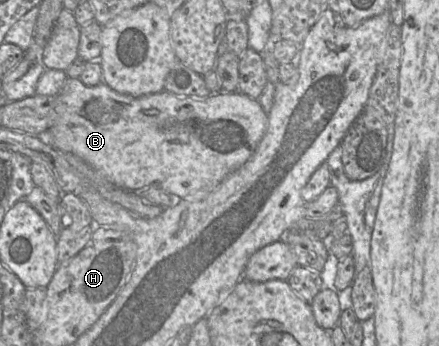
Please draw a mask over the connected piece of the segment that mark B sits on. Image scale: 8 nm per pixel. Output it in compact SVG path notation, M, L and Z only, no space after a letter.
M67 77L62 91L56 98L56 120L45 136L41 137L46 144L52 145L61 153L72 153L94 169L100 171L116 187L124 190L134 191L138 195L148 188L157 188L170 195L177 195L180 199L188 201L200 201L214 189L227 175L241 167L253 155L261 139L263 138L268 125L268 114L266 114L259 102L239 91L228 93L212 93L206 98L193 98L178 96L168 91L133 97L121 94L111 89L103 81L96 86L86 86L79 78Z

